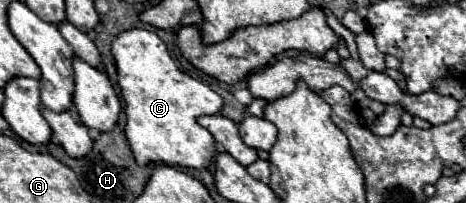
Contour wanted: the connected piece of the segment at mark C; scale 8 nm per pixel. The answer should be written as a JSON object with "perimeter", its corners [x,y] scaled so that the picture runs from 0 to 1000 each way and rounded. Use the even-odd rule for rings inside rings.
{"perimeter":[[[268,148],[251,167],[238,217],[238,256],[251,325],[251,404],[260,433],[260,473],[268,493],[268,670],[281,709],[281,749],[290,749],[290,788],[298,808],[363,808],[363,818],[401,818],[401,828],[448,828],[461,768],[461,690],[457,670],[423,611],[423,581],[436,562],[466,562],[479,522],[479,493],[466,453],[457,453],[444,414],[423,404],[418,384],[388,355],[371,286],[358,256],[350,197],[324,148]]]}

